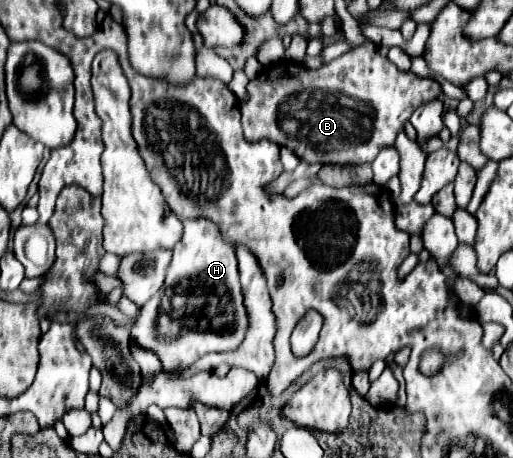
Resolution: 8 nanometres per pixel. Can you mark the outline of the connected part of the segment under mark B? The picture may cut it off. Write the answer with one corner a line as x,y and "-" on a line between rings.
365,43
319,69
307,69
293,61
277,63
249,81
247,93
249,99
241,103
247,141
275,141
309,163
359,165
371,163
379,147
395,141
413,111
443,91
433,79
397,69
377,53
373,43

